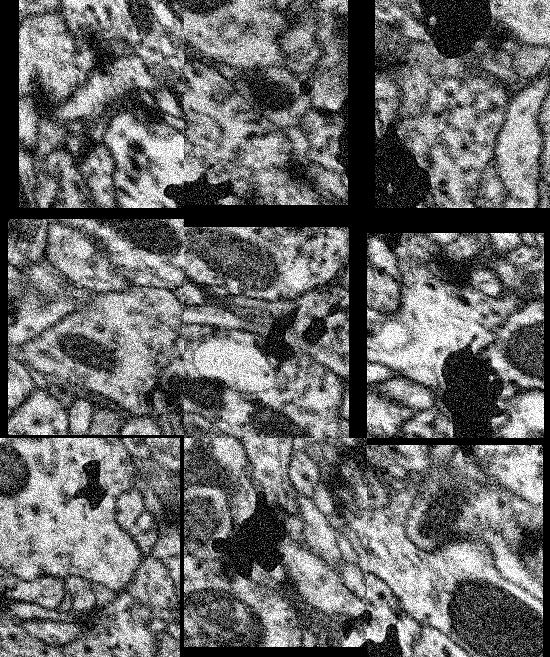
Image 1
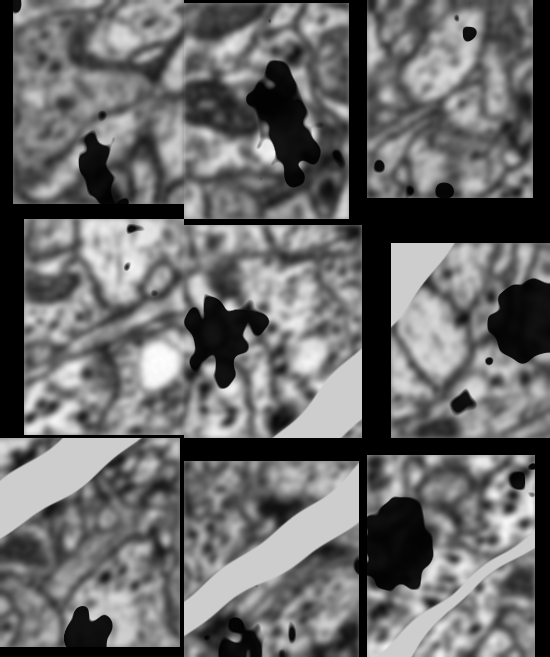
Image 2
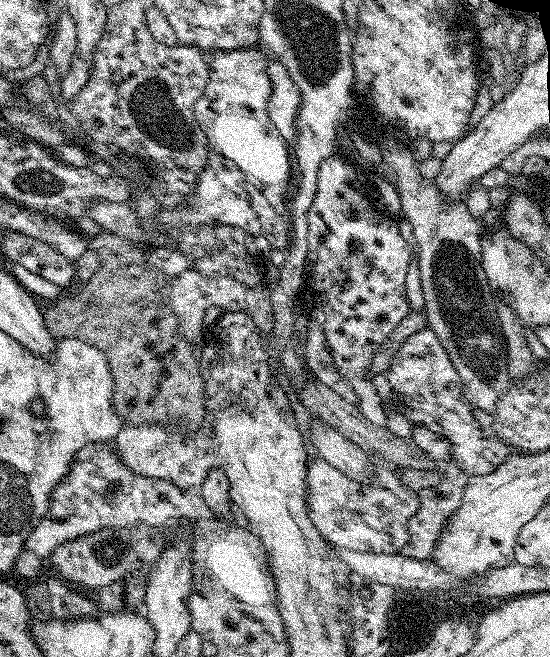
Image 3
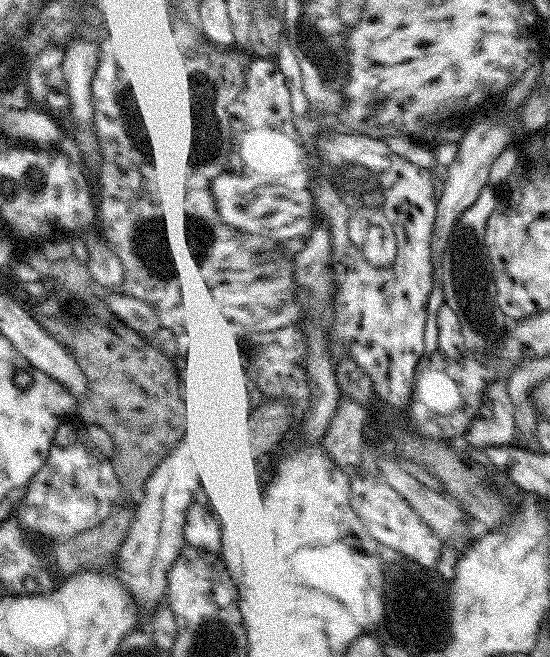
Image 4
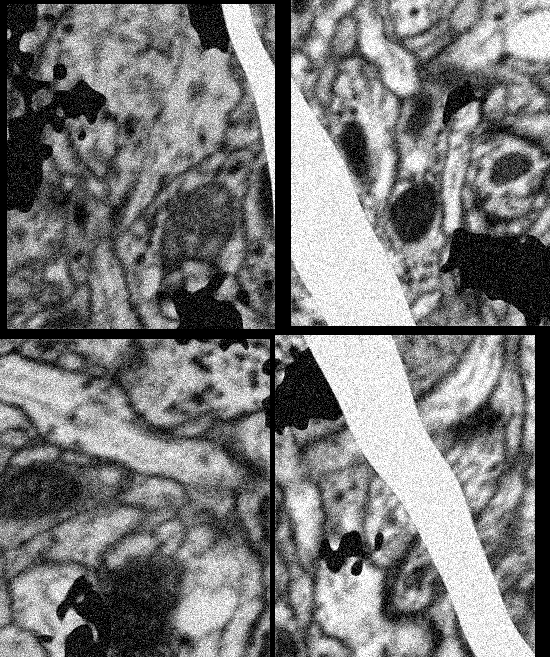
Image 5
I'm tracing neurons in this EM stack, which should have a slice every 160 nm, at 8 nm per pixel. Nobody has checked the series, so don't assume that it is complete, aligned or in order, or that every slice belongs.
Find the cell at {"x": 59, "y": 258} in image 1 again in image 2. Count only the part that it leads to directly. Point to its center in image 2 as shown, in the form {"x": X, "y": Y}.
{"x": 142, "y": 174}

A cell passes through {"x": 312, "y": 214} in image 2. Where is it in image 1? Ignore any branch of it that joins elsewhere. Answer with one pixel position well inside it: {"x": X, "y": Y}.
{"x": 81, "y": 413}

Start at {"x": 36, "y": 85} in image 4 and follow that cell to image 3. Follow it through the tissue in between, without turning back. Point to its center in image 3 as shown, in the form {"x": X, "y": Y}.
{"x": 67, "y": 40}

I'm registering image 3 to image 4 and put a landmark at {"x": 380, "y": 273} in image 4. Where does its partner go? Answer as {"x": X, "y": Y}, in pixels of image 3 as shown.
{"x": 333, "y": 308}

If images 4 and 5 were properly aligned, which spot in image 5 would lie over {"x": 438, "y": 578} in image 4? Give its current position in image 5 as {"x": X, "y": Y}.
{"x": 101, "y": 585}

